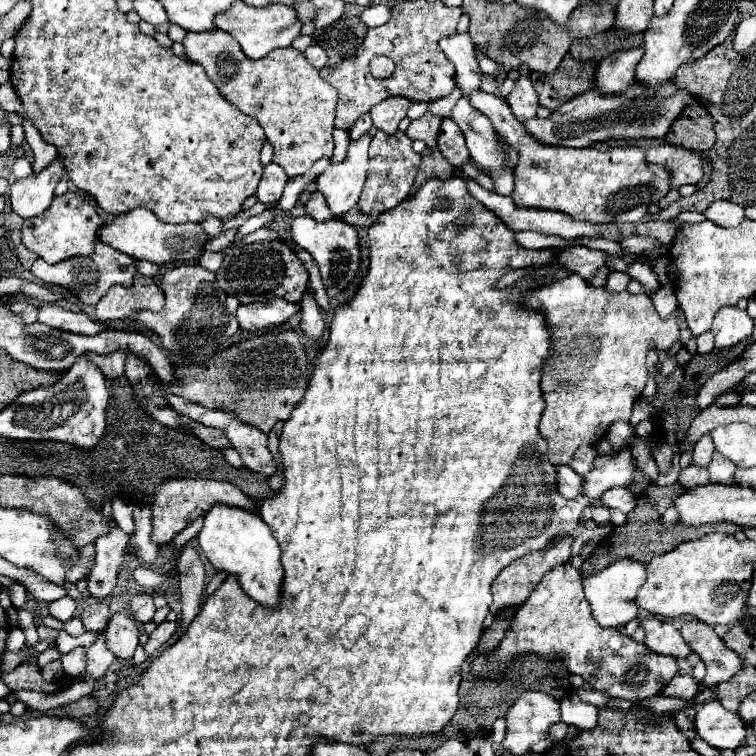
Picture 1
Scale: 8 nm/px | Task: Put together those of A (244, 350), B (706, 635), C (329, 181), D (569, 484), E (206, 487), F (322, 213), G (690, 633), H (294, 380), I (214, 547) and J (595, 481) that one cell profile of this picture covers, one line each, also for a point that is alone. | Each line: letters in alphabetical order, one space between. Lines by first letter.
A H
B G
C
D
E
F
I
J

